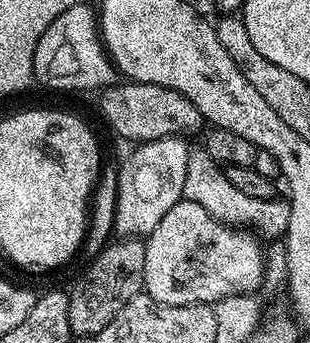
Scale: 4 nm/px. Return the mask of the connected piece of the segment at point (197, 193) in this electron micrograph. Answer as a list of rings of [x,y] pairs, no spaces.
[[[205,150],[191,151],[182,195],[185,199],[204,206],[204,210],[208,210],[208,214],[212,214],[212,218],[216,218],[221,224],[243,230],[253,230],[262,238],[265,236],[270,236],[266,238],[282,238],[285,237],[288,230],[290,205],[285,199],[248,198],[248,194],[243,194],[241,190],[236,190],[236,186],[232,186],[225,171]]]

